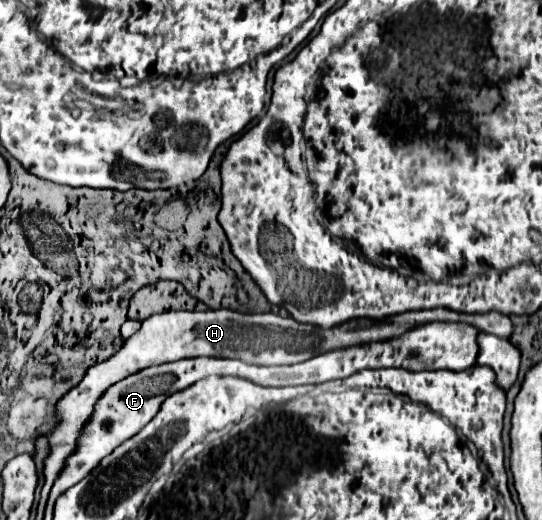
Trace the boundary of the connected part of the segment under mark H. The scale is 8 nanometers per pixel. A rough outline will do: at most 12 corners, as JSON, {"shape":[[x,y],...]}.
{"shape":[[234,310],[162,312],[56,402],[54,482],[110,384],[196,356],[296,364],[426,322],[508,338],[496,310],[354,318],[332,328]]}

